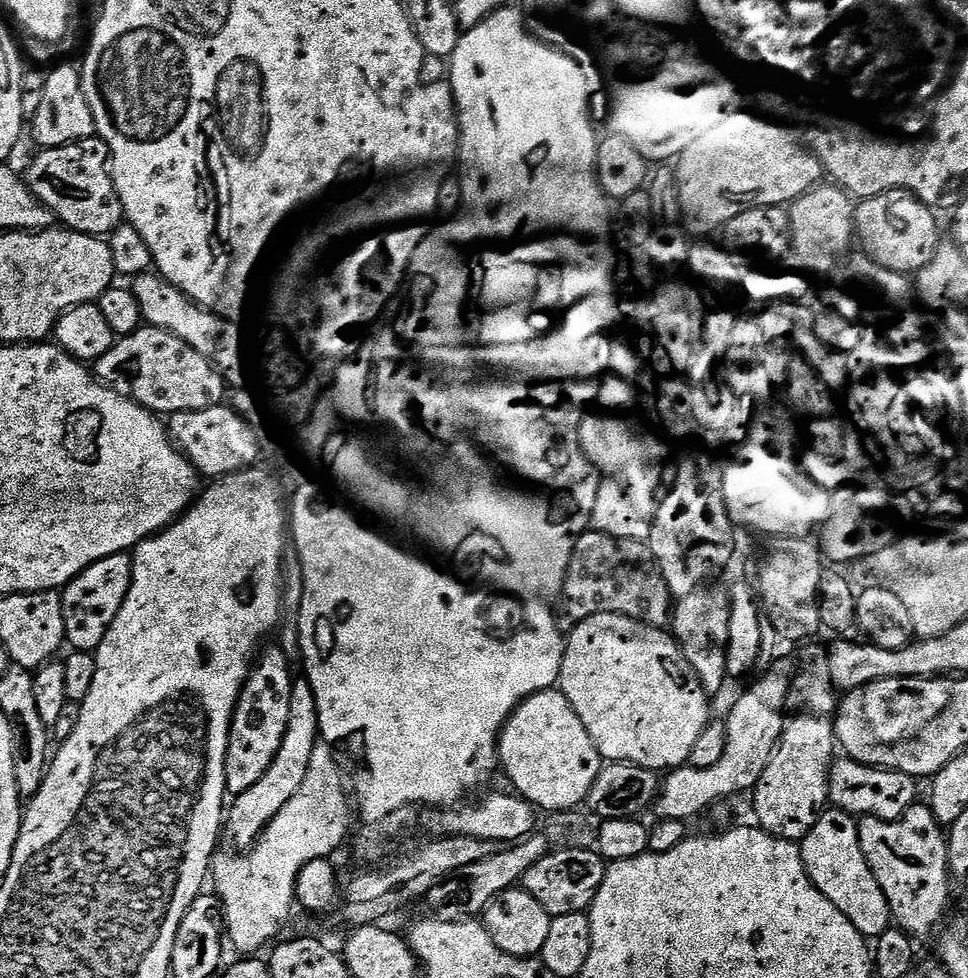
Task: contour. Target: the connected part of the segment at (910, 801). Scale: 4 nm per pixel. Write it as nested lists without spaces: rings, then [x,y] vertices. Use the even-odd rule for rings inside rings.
[[[836,758],[832,761],[832,772],[828,776],[828,799],[839,811],[851,812],[857,818],[876,816],[879,820],[899,820],[906,810],[917,803],[916,784],[917,777],[895,772],[892,768],[872,768],[851,758]]]

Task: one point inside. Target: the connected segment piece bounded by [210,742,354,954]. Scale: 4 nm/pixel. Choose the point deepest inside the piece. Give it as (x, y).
(257, 887)

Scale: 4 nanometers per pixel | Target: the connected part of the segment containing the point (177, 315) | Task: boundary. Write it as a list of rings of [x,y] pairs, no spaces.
[[[156,274],[137,276],[131,281],[130,289],[140,307],[140,318],[145,325],[160,328],[174,334],[209,361],[223,377],[225,385],[240,384],[244,380],[244,356],[240,353],[240,331],[231,320],[225,320],[207,308],[192,303],[173,284]]]

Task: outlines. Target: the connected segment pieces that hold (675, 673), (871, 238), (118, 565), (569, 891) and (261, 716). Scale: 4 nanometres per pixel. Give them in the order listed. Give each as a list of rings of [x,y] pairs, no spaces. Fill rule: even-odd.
[[[613,612],[587,616],[573,628],[576,629],[566,636],[558,688],[570,702],[574,714],[578,714],[582,726],[586,726],[601,757],[608,762],[625,760],[653,770],[675,770],[687,765],[694,742],[698,742],[702,730],[710,723],[710,696],[698,674],[694,674],[694,666],[690,666],[675,635]]]
[[[904,189],[887,191],[886,194],[861,201],[857,205],[856,229],[863,253],[880,267],[898,274],[919,273],[936,259],[942,243],[933,212],[919,197]]]
[[[127,552],[94,562],[86,570],[64,585],[60,601],[64,615],[64,639],[75,651],[95,653],[96,648],[106,638],[118,610],[126,602],[126,594],[132,581],[132,557]]]
[[[566,846],[561,852],[549,851],[548,855],[534,862],[534,866],[526,870],[522,886],[531,896],[538,898],[542,910],[546,910],[551,917],[587,913],[598,894],[598,886],[602,886],[605,867],[604,857],[591,847]]]
[[[263,648],[255,657],[254,667],[240,689],[232,714],[226,746],[226,792],[232,798],[250,790],[250,786],[266,774],[266,766],[274,762],[274,754],[278,754],[278,746],[282,746],[282,734],[286,734],[286,722],[290,718],[294,673],[288,669],[288,656],[280,648]]]

